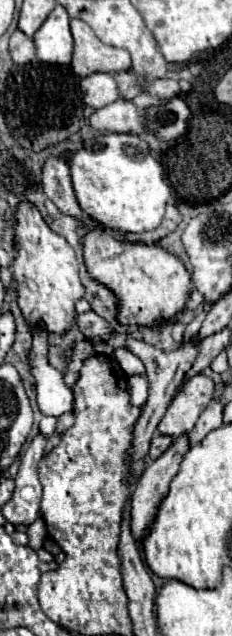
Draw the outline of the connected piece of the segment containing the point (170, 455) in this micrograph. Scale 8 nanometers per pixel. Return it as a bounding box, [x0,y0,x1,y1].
[132,435,190,539]

